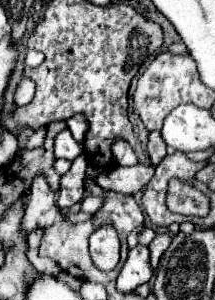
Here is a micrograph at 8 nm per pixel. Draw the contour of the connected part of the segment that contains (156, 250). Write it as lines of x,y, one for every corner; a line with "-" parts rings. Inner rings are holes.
169,233
157,235
157,237
151,241
149,249
151,249
151,267
153,267
153,269
157,269
159,259
161,259
161,255
165,253
165,249
169,247
169,243
171,243
171,235
169,235

